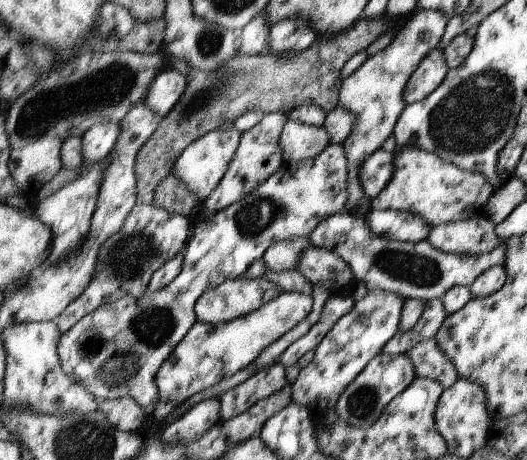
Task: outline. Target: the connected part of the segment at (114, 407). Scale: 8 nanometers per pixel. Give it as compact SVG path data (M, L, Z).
M123 397L113 400L104 400L98 407L100 411L106 414L107 420L116 428L126 432L140 432L142 423L144 423L145 410L134 398Z

